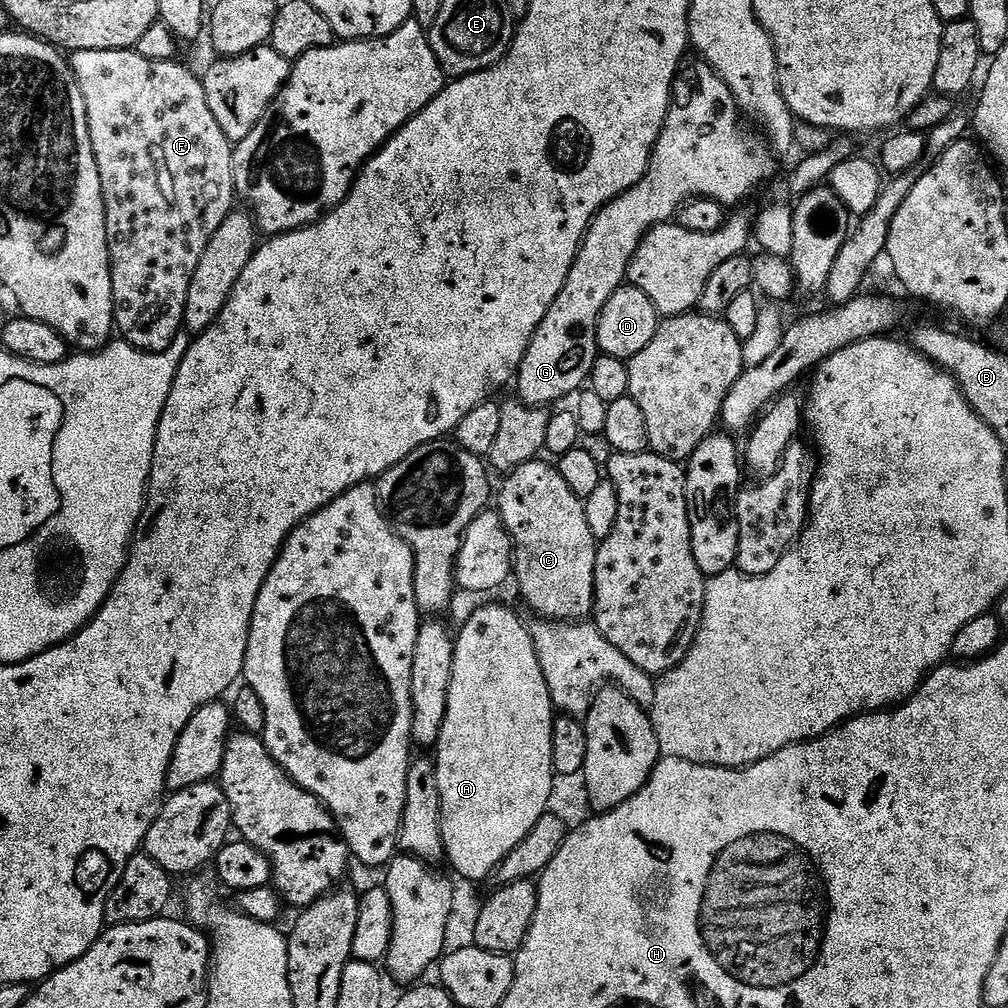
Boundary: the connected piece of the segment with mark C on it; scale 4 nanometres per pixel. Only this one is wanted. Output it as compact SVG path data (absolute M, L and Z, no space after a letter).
M537 458L526 462L522 466L518 466L513 472L507 473L503 477L504 485L498 488L498 496L500 492L500 505L498 511L502 522L506 526L506 530L512 539L512 570L514 573L514 584L520 587L520 596L532 608L540 611L539 615L544 618L554 620L566 620L569 622L580 622L585 618L592 616L592 603L594 602L594 562L596 561L596 550L598 541L594 538L594 534L590 534L590 525L586 522L586 510L581 497L574 494L574 490L570 490L570 486L566 486L566 478L562 478L559 467L555 463L549 462L544 458Z

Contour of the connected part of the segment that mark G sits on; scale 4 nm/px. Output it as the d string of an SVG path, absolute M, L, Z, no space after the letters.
M685 63L676 73L676 80L672 83L672 105L668 108L666 122L652 151L646 174L633 188L614 198L593 218L574 258L574 266L566 278L566 286L562 286L558 298L554 298L554 306L546 310L546 318L542 318L522 358L520 371L514 377L514 388L520 391L517 392L519 399L529 406L552 406L555 400L568 395L571 397L588 384L588 375L598 355L598 318L606 302L610 302L610 298L627 281L630 262L650 229L657 224L669 223L683 204L697 198L716 200L725 206L740 204L776 172L777 153L755 127L742 119L742 113L736 107L736 100L726 82L722 82L722 78L708 64L695 63Z

